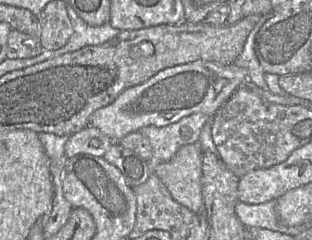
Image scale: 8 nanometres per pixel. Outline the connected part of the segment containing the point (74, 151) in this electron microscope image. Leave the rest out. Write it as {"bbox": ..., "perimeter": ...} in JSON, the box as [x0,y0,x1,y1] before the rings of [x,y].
{"bbox":[64,125,112,158],"perimeter":[[[88,125],[68,137],[64,154],[67,158],[82,153],[103,156],[112,142],[110,137],[103,134],[99,129]]]}

